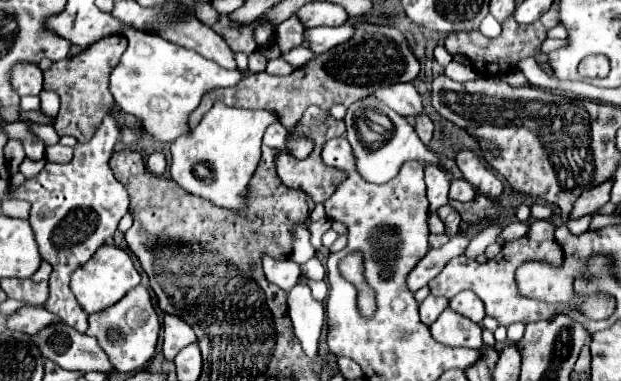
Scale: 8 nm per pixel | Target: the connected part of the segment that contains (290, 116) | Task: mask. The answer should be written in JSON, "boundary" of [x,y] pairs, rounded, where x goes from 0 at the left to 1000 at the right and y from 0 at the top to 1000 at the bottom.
{"boundary":[[[575,68],[575,94],[568,94],[568,105],[562,105],[562,115],[549,115],[523,142],[514,142],[510,157],[501,157],[494,173],[475,184],[465,199],[433,199],[430,189],[417,189],[417,194],[395,194],[395,205],[388,210],[388,220],[372,226],[372,231],[346,231],[340,241],[333,241],[324,262],[324,273],[317,278],[317,289],[311,289],[311,299],[304,299],[304,336],[314,336],[320,325],[320,315],[327,310],[327,299],[340,283],[340,273],[346,268],[362,268],[366,278],[382,278],[382,283],[401,283],[401,289],[436,289],[452,310],[452,325],[459,331],[459,341],[465,346],[465,404],[472,404],[475,415],[494,415],[504,394],[504,373],[501,362],[472,362],[469,341],[475,336],[475,325],[485,315],[488,294],[498,278],[514,278],[517,289],[530,289],[539,273],[552,273],[556,283],[562,283],[568,268],[594,252],[594,241],[601,241],[601,231],[614,231],[614,226],[626,226],[626,220],[639,220],[639,215],[662,215],[668,199],[675,194],[675,163],[665,147],[665,136],[659,131],[659,115],[652,105],[652,94],[643,79],[633,73],[588,73],[588,68]]]}

